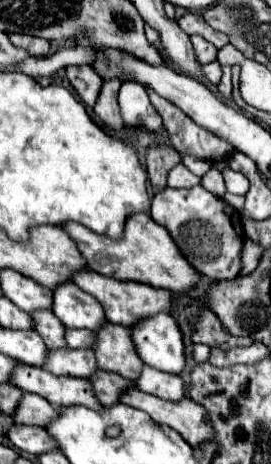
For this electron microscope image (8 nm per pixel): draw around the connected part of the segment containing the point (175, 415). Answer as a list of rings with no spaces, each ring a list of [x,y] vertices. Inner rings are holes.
[[[129,387],[127,393],[121,393],[121,403],[125,405],[131,405],[135,409],[141,409],[145,411],[155,423],[161,423],[161,425],[169,425],[171,429],[175,429],[191,447],[203,443],[203,441],[209,441],[213,437],[213,429],[211,429],[211,423],[207,419],[207,413],[201,405],[195,405],[189,397],[181,399],[181,401],[165,401],[161,397],[153,397],[149,393],[141,393],[137,387]]]

